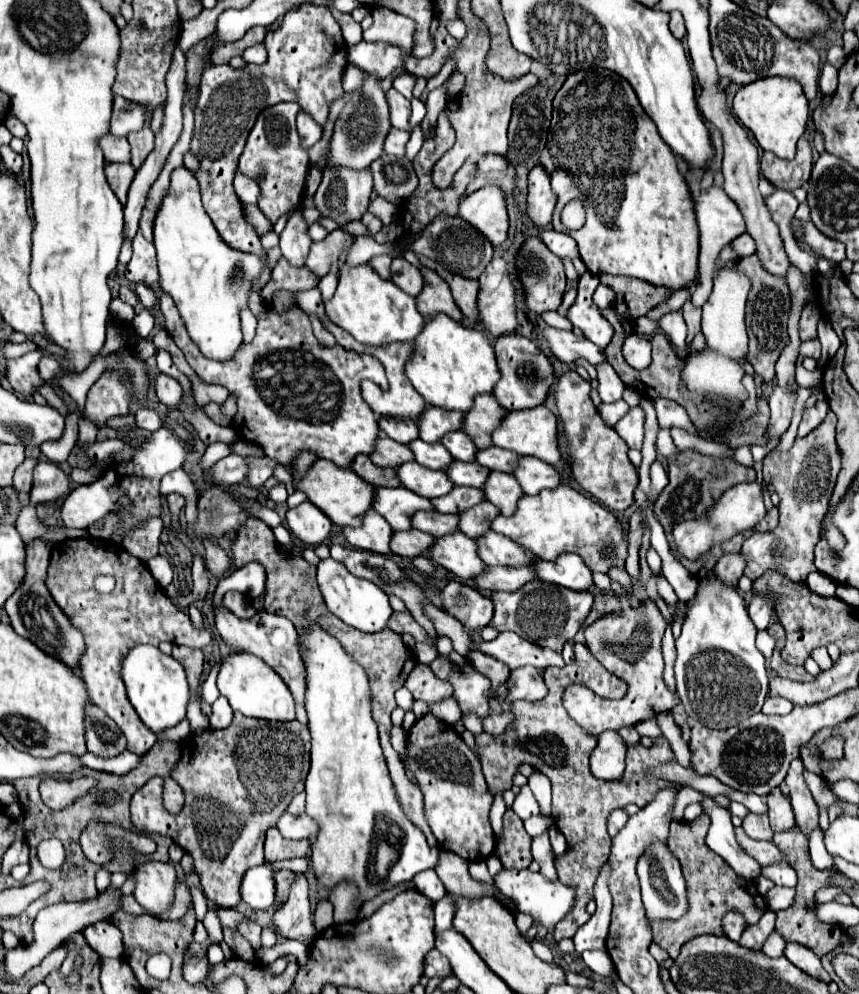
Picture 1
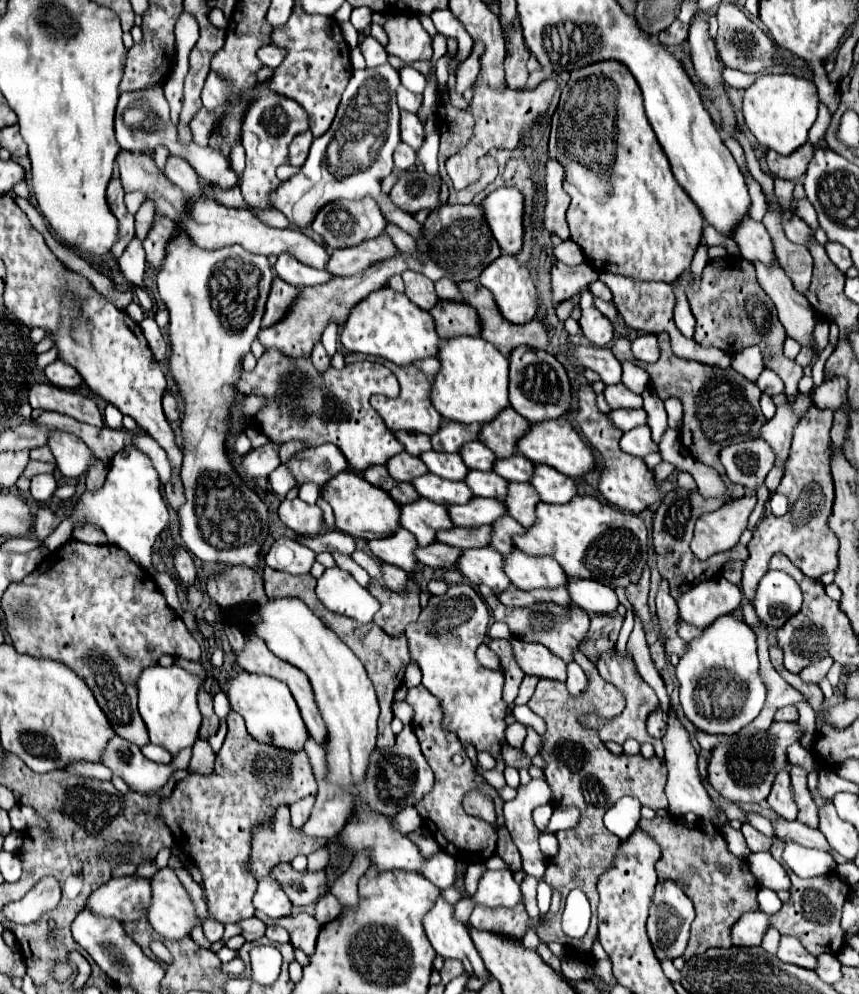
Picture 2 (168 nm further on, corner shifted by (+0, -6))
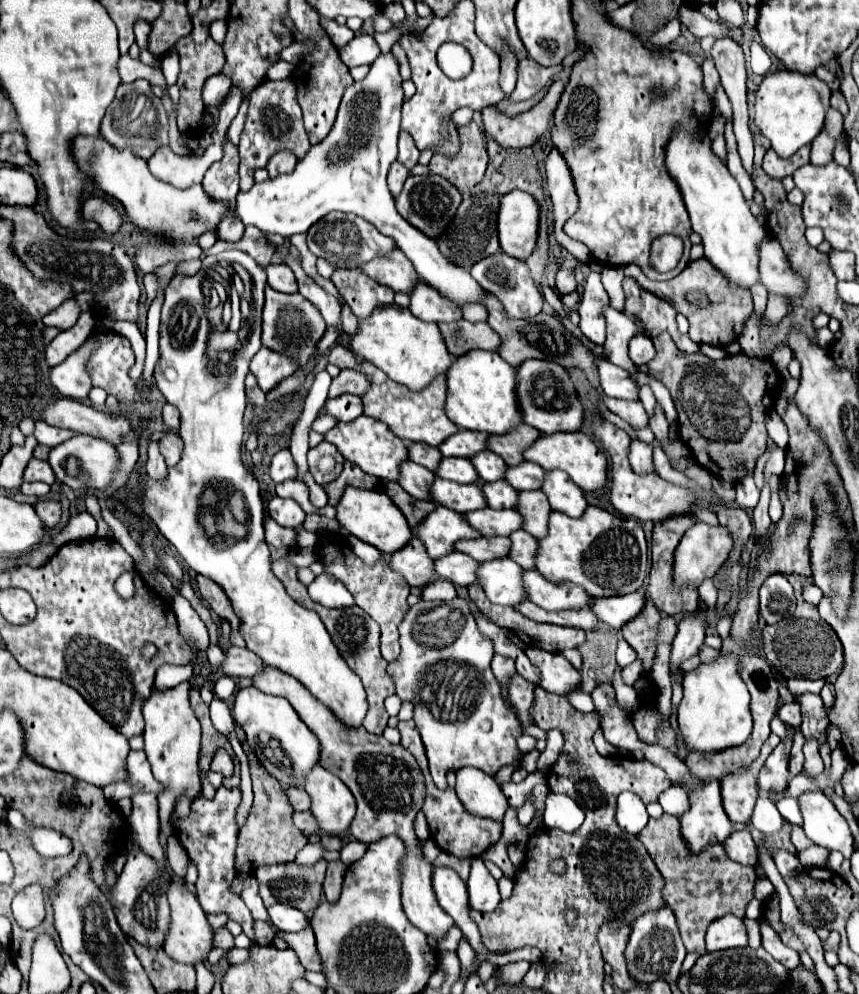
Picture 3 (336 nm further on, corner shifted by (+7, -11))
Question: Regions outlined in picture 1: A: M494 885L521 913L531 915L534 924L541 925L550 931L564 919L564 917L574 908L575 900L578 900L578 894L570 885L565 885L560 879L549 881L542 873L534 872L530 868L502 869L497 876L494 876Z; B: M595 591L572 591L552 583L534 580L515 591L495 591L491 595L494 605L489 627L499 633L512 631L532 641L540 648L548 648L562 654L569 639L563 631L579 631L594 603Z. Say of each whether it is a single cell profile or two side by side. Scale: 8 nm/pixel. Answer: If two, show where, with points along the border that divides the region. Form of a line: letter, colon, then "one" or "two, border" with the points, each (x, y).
A: one
B: one

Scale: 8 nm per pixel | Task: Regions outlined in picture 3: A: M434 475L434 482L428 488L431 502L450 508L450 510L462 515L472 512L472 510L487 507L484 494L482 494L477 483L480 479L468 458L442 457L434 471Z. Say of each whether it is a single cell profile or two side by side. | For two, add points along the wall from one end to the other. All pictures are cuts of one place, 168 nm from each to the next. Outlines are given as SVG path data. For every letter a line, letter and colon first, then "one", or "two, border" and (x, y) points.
A: two, border (435, 477), (450, 479), (462, 484), (476, 483)

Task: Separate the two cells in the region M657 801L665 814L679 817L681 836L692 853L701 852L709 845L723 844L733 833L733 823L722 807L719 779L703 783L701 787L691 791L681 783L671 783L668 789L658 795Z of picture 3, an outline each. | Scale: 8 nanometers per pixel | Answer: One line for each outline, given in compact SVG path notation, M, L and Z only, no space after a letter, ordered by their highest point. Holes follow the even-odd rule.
M719 779L703 783L698 789L689 791L689 809L679 816L681 836L688 843L692 853L701 852L713 844L723 844L733 833L733 823L722 807Z
M671 783L668 789L658 795L657 801L665 814L679 817L689 809L689 789L681 783Z

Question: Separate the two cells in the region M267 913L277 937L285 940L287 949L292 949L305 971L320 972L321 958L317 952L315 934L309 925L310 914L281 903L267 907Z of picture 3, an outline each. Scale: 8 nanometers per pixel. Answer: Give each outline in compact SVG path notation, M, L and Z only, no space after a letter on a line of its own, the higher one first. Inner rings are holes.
M273 904L267 907L267 913L271 925L281 932L300 932L309 925L310 914L286 904Z
M311 925L300 930L300 932L286 933L276 930L276 934L277 937L285 940L287 949L292 949L296 954L297 959L300 959L305 971L321 971L321 958L317 952L315 934Z

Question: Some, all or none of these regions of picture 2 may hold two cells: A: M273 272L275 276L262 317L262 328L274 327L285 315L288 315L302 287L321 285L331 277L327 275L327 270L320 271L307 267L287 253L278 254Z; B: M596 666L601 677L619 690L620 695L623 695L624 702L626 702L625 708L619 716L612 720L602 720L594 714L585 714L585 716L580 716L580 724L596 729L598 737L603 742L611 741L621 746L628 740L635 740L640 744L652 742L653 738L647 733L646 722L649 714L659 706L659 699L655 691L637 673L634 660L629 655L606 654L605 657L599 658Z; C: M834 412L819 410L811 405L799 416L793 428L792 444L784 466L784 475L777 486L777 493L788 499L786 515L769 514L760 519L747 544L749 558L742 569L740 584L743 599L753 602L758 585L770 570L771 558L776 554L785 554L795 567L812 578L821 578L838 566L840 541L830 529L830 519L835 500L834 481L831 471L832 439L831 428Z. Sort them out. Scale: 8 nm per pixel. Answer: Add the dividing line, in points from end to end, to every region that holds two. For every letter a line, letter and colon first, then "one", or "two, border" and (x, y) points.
A: two, border (275, 275), (282, 278), (288, 284), (301, 288)
B: one
C: one

